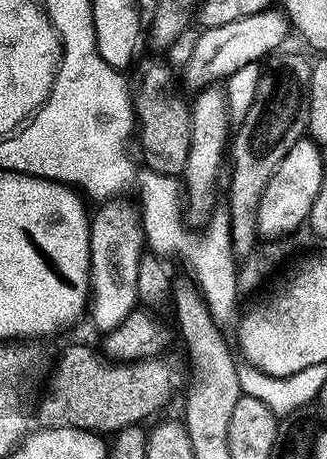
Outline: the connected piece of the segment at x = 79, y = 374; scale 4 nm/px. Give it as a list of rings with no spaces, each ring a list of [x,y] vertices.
[[[73,346],[61,359],[57,362],[57,367],[53,370],[53,375],[49,378],[49,387],[45,390],[45,395],[41,398],[41,422],[42,427],[58,426],[59,428],[79,428],[80,430],[92,430],[102,436],[113,436],[122,430],[126,430],[129,426],[135,426],[144,423],[144,418],[149,418],[156,412],[160,406],[165,406],[173,398],[173,393],[181,386],[181,370],[177,366],[172,366],[169,362],[164,362],[165,358],[158,356],[153,358],[143,359],[139,362],[117,362],[110,361],[101,352],[92,350],[89,346]]]

